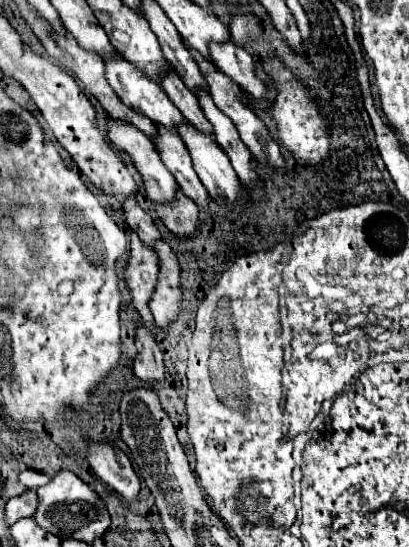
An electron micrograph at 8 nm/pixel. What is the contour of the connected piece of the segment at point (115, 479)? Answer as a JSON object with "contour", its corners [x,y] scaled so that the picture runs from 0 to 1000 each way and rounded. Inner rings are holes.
{"contour":[[[227,810],[218,824],[218,846],[232,868],[271,894],[281,894],[311,923],[335,916],[345,894],[340,872],[301,824],[276,821],[262,810]]]}

